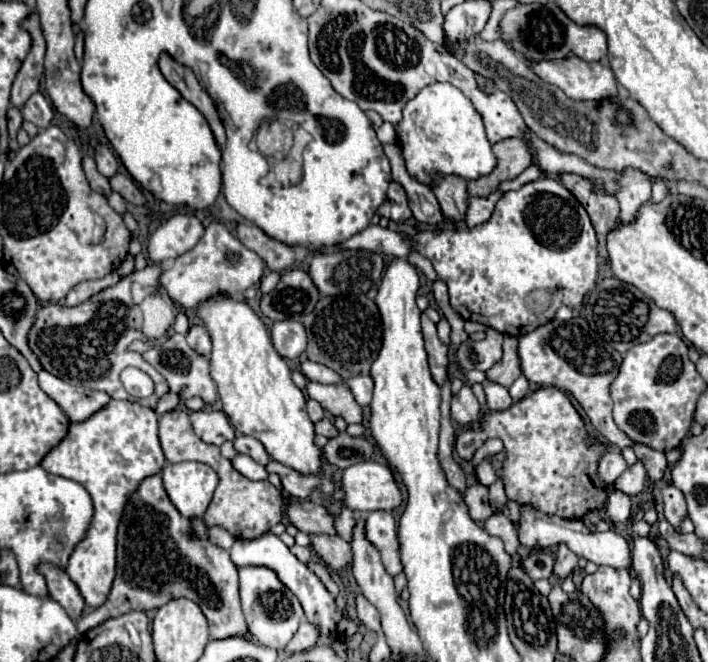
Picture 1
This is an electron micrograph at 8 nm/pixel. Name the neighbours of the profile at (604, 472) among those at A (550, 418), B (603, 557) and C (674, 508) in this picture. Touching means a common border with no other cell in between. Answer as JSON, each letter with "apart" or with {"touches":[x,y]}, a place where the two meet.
{"A":{"touches":[597,472]},"B":"apart","C":"apart"}

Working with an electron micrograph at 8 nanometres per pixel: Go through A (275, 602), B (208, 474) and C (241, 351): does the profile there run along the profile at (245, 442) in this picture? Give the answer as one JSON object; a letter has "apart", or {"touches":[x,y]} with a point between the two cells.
{"A":"apart","B":"apart","C":{"touches":[258,440]}}

